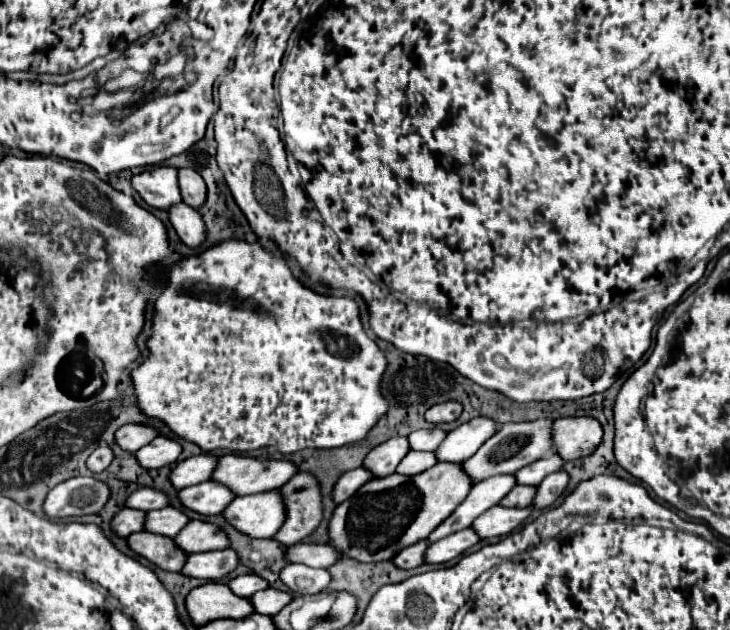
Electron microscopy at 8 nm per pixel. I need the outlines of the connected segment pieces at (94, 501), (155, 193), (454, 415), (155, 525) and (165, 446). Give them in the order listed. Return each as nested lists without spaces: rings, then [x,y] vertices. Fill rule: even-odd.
[[[74,477],[58,483],[46,497],[44,511],[48,517],[72,517],[98,513],[110,499],[108,483],[94,477]]]
[[[158,165],[140,175],[134,175],[132,187],[140,193],[140,197],[148,205],[158,207],[158,209],[170,209],[170,205],[182,203],[176,167]]]
[[[446,401],[446,403],[438,403],[434,407],[430,407],[426,411],[426,421],[438,425],[438,423],[450,423],[454,419],[458,419],[462,413],[462,403],[458,401]]]
[[[164,507],[164,509],[156,509],[150,511],[146,515],[146,525],[144,529],[150,533],[160,533],[166,537],[176,537],[182,531],[182,525],[186,525],[190,519],[186,517],[186,513],[182,509],[176,507]]]
[[[160,435],[154,441],[150,441],[146,447],[138,449],[136,459],[146,469],[158,469],[174,463],[180,457],[180,453],[182,453],[182,445],[176,439],[168,439]]]

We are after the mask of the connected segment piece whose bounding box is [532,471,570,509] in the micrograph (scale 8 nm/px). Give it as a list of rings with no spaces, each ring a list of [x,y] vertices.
[[[556,471],[552,475],[548,475],[540,485],[538,485],[538,495],[534,497],[534,507],[538,505],[538,509],[546,509],[550,507],[568,487],[570,477],[566,477],[566,471]]]

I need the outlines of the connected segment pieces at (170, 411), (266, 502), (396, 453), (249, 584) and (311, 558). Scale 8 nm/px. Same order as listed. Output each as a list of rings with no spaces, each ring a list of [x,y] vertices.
[[[234,239],[210,247],[202,255],[182,259],[178,265],[168,267],[164,271],[164,279],[166,279],[166,289],[156,299],[154,333],[148,341],[150,357],[132,373],[132,379],[138,393],[138,407],[148,417],[158,417],[160,421],[164,421],[176,435],[192,443],[198,443],[208,453],[214,449],[230,449],[234,453],[246,453],[258,447],[274,445],[278,447],[278,451],[288,455],[306,447],[330,449],[360,441],[378,421],[378,417],[386,413],[388,401],[380,395],[380,387],[378,387],[378,381],[382,379],[382,373],[386,369],[386,357],[378,349],[378,345],[366,337],[358,317],[358,307],[352,299],[346,299],[344,296],[318,295],[310,291],[292,275],[292,271],[286,267],[286,263],[280,257],[268,253],[258,243],[248,245],[244,241],[234,241]]]
[[[278,489],[236,497],[226,509],[224,517],[242,533],[264,539],[274,537],[286,519],[282,493]]]
[[[406,437],[388,439],[386,443],[374,447],[366,455],[364,467],[370,469],[374,477],[386,477],[386,473],[394,473],[394,469],[406,457],[408,451],[410,451],[410,443],[406,441]]]
[[[248,573],[248,575],[240,575],[240,577],[232,579],[228,583],[228,587],[240,597],[252,597],[256,591],[268,589],[270,583],[266,579],[262,579],[260,575],[256,575],[256,573]]]
[[[298,543],[288,547],[286,559],[288,563],[304,563],[308,567],[330,567],[334,561],[342,559],[342,553],[338,553],[338,549],[334,549],[330,543]]]

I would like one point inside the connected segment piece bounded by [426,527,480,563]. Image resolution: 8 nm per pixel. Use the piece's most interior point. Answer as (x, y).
(453, 545)

